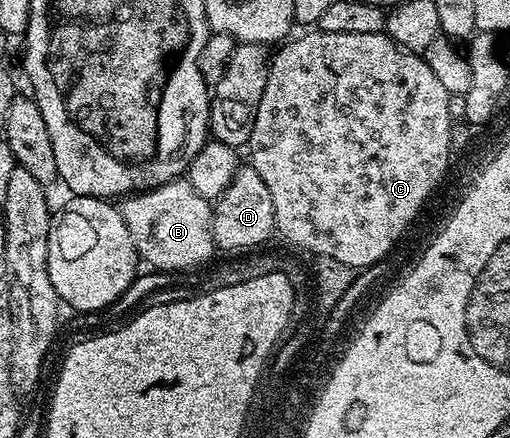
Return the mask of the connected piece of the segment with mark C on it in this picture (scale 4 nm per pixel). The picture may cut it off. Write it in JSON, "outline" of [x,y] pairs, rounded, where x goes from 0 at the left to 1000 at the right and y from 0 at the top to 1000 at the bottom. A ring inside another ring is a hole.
{"outline":[[[625,68],[598,73],[604,73],[598,82],[582,91],[567,89],[539,112],[543,119],[531,121],[522,205],[514,205],[514,233],[506,233],[506,269],[498,269],[498,297],[486,317],[482,349],[494,363],[488,365],[490,381],[506,388],[506,406],[514,406],[514,416],[522,416],[522,434],[529,434],[547,537],[557,537],[576,564],[614,575],[614,587],[637,582],[694,614],[716,616],[747,600],[743,594],[782,553],[784,537],[792,539],[802,527],[818,468],[831,457],[839,432],[847,429],[855,409],[873,409],[878,365],[886,356],[880,317],[890,281],[882,260],[882,212],[867,187],[859,187],[851,160],[843,160],[825,121],[806,119],[776,100],[759,71],[741,78],[647,78]]]}

